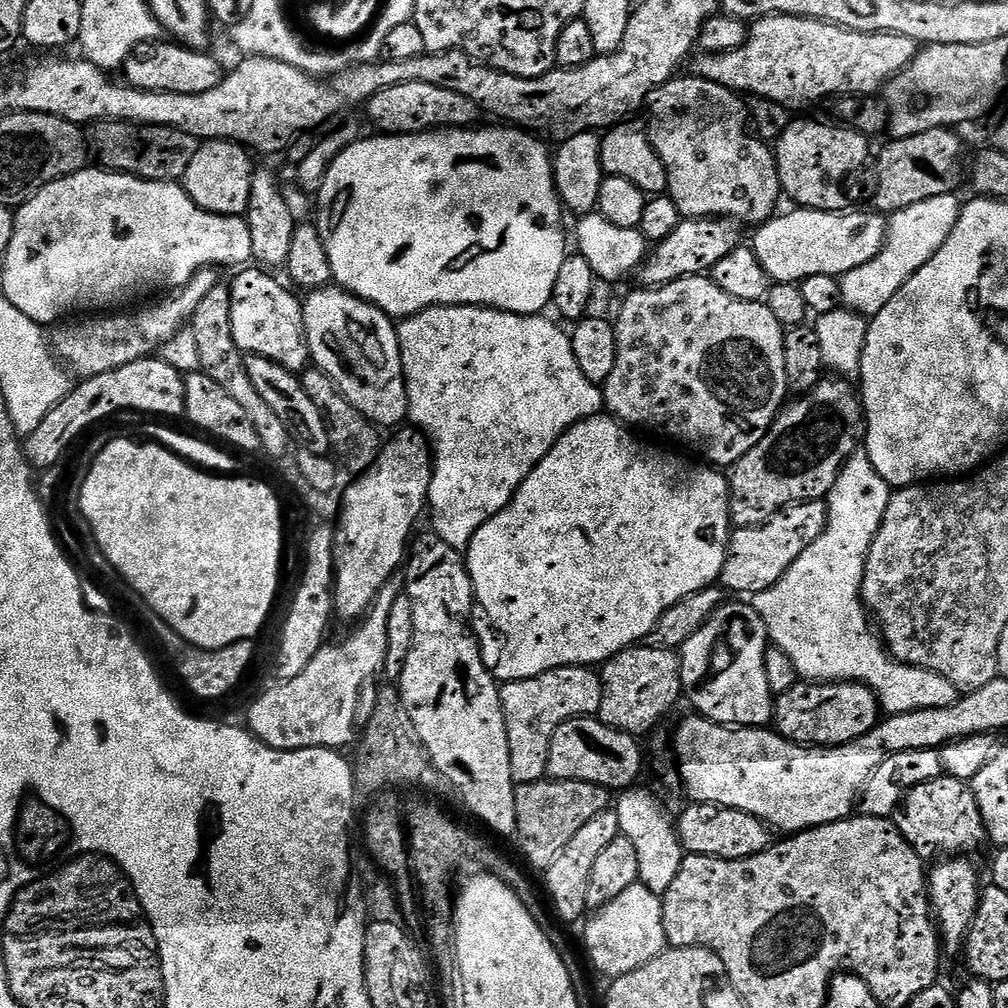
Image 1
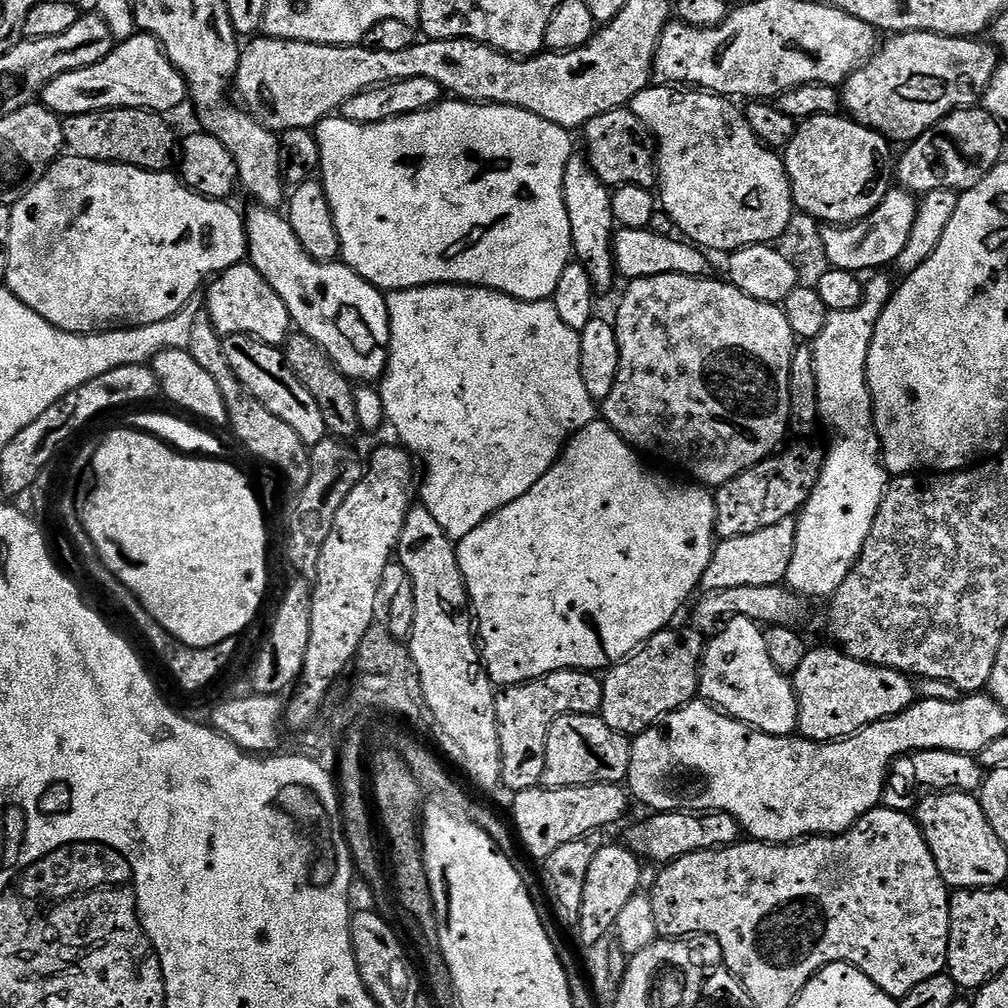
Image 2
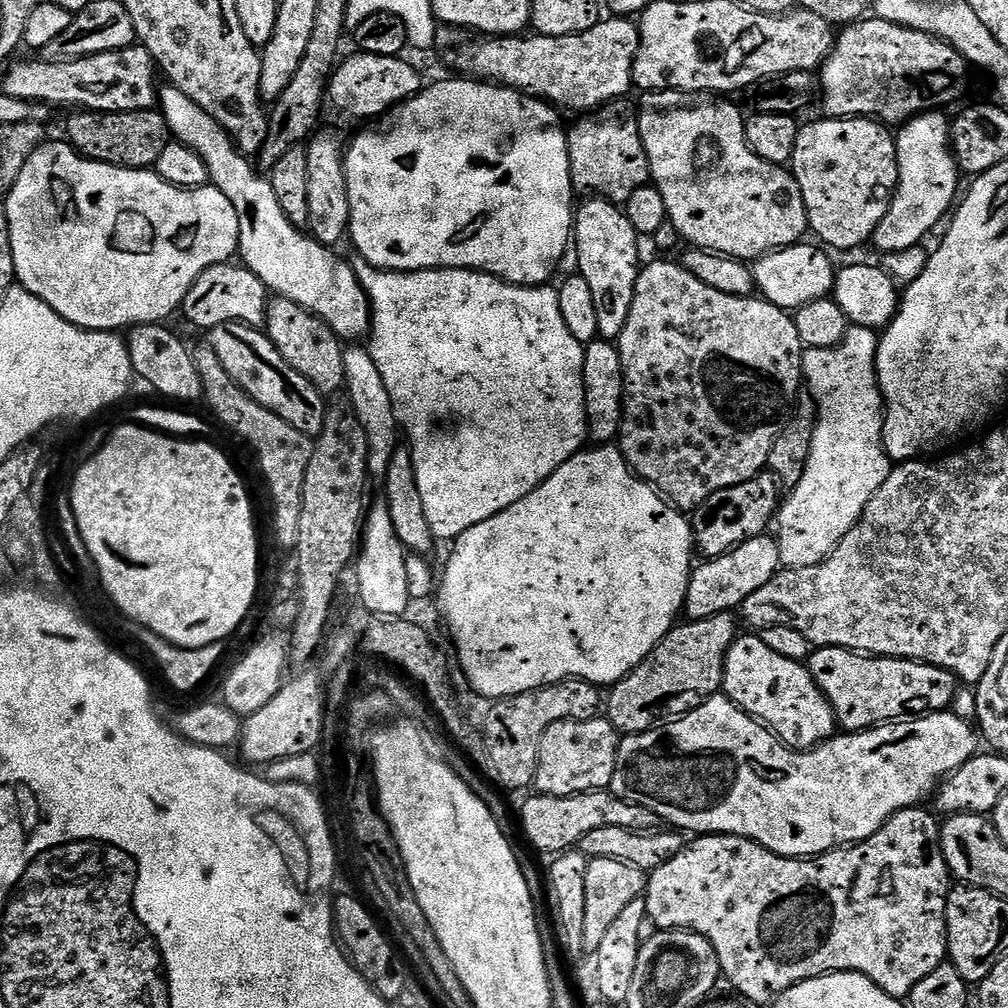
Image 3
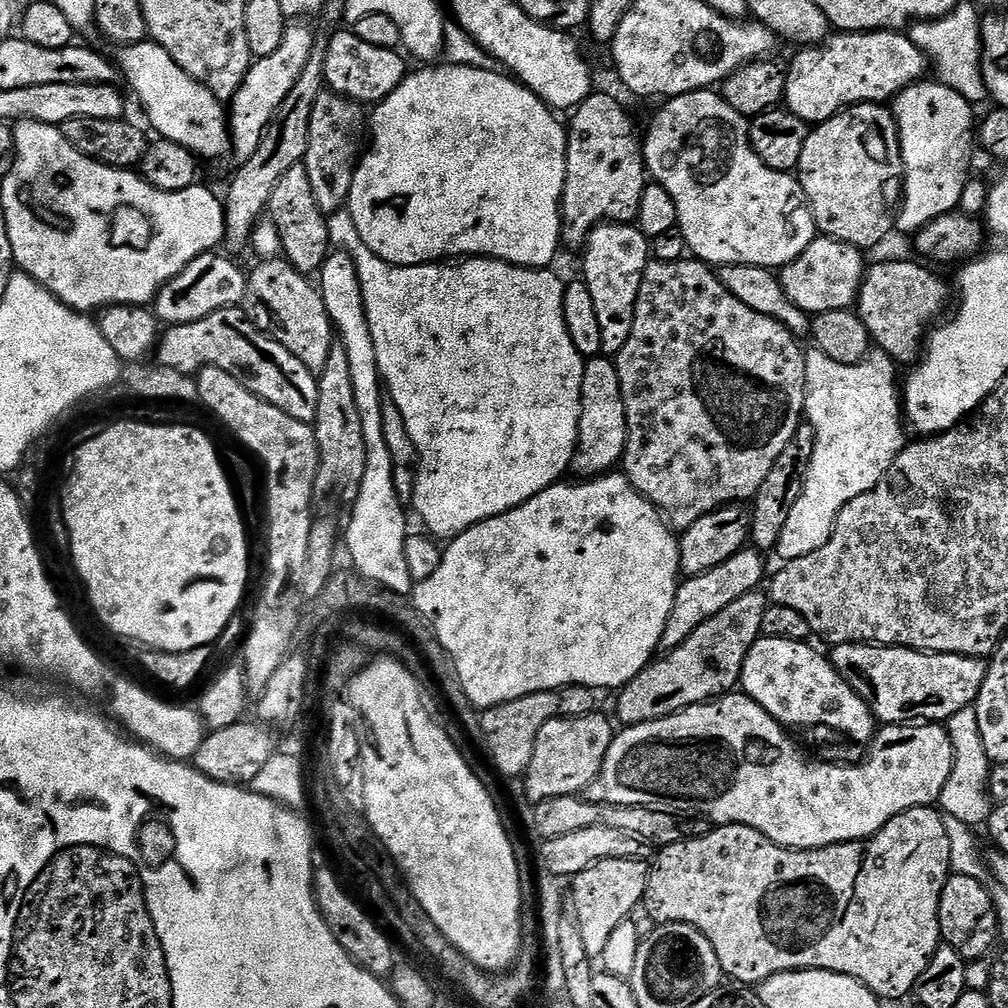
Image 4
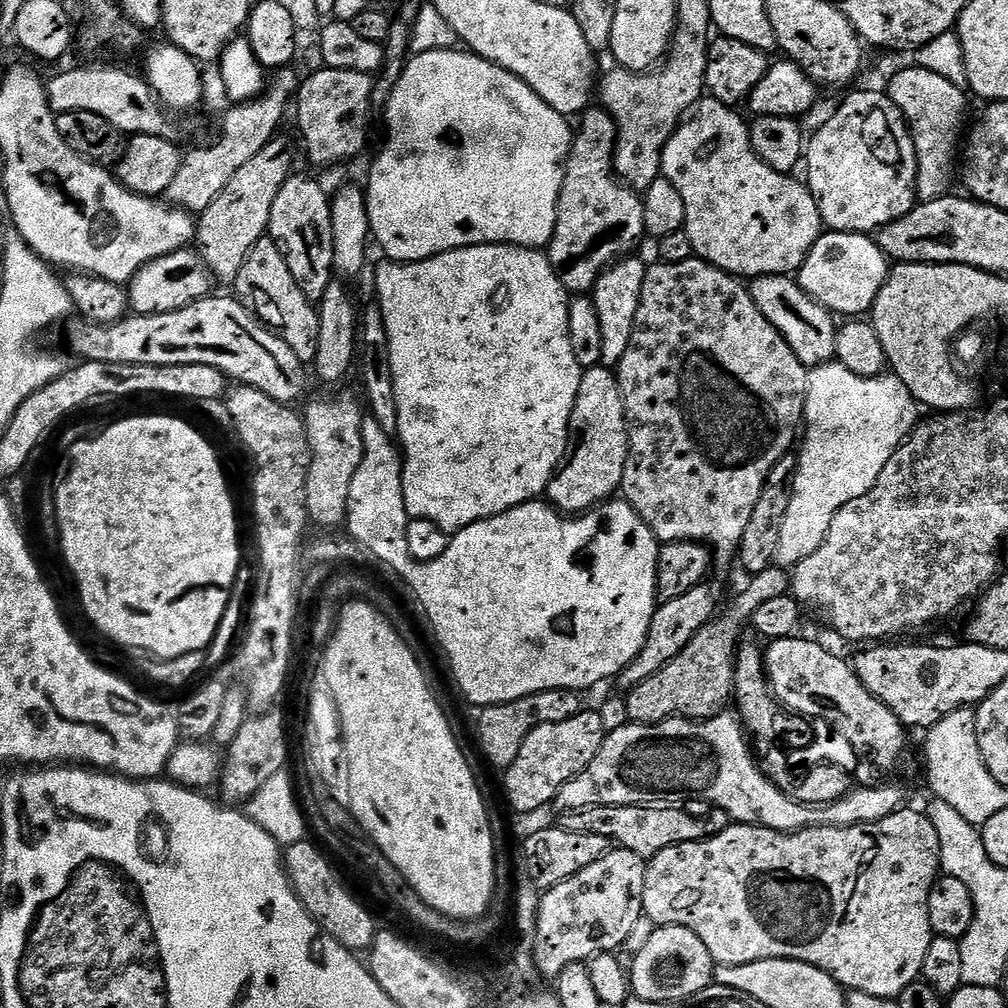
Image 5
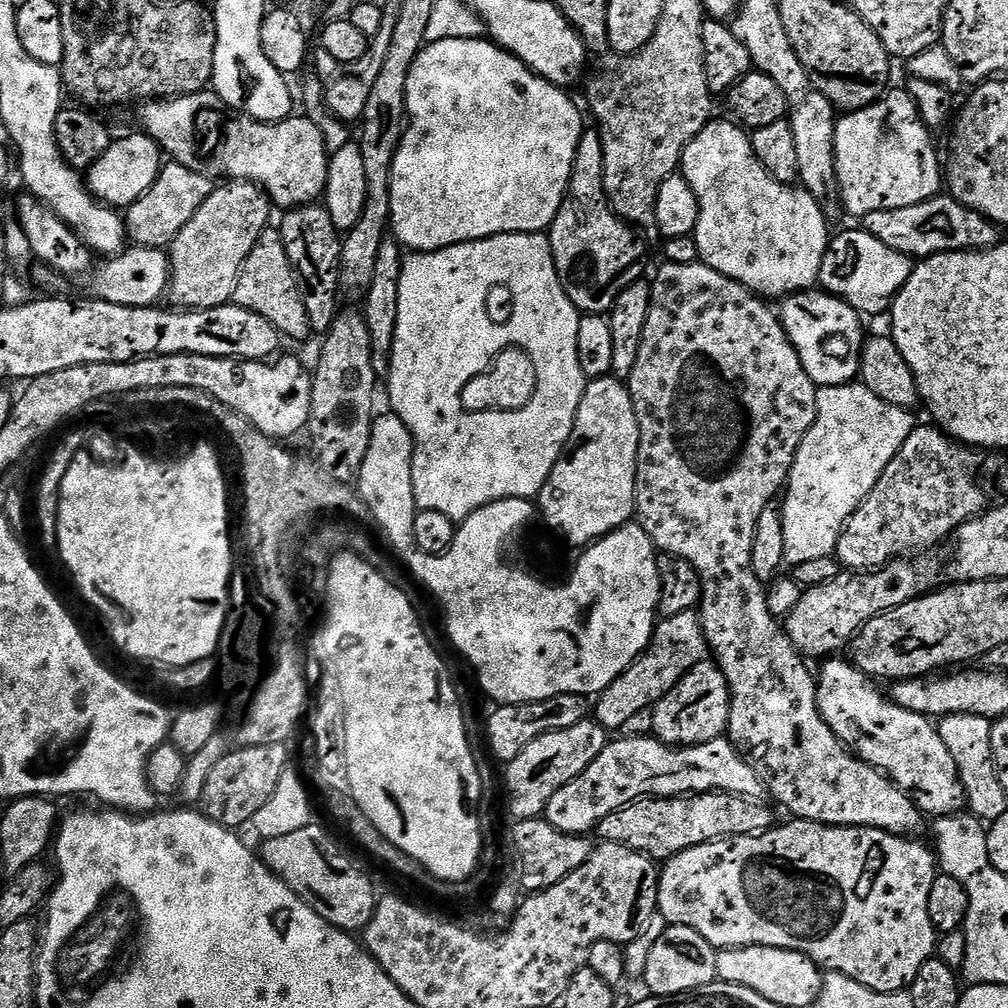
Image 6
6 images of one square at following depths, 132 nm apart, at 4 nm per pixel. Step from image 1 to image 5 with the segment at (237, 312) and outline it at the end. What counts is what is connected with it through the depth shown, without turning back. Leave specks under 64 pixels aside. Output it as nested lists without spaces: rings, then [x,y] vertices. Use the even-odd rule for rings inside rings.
[[[186,247],[141,268],[138,275],[127,285],[128,303],[137,316],[166,314],[170,310],[182,310],[204,299],[213,291],[212,284],[214,285],[214,277],[208,269],[208,263],[200,257],[199,251]]]

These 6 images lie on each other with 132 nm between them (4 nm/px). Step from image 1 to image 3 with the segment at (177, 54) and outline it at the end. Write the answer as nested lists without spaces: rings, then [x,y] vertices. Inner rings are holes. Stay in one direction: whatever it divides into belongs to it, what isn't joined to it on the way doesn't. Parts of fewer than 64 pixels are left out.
[[[143,46],[110,50],[93,56],[39,59],[20,60],[16,65],[13,63],[4,76],[3,92],[10,94],[10,98],[32,100],[36,104],[67,110],[142,112],[157,107],[158,69],[156,61]]]

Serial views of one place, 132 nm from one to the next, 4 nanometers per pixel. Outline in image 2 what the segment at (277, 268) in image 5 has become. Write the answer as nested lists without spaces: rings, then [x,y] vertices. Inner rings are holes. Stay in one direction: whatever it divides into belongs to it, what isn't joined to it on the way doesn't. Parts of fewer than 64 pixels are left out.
[[[303,334],[289,335],[283,345],[284,361],[294,370],[294,378],[310,390],[314,402],[318,402],[318,410],[322,410],[322,418],[328,427],[328,436],[345,442],[355,441],[355,436],[362,432],[358,422],[358,406],[353,381],[338,370],[336,363],[314,342],[314,338]]]

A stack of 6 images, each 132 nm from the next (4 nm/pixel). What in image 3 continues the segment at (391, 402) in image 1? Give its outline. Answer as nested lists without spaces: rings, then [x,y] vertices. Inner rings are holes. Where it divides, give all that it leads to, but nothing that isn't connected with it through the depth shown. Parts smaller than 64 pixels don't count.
[[[161,87],[158,108],[164,114],[169,133],[179,143],[193,148],[202,162],[206,162],[211,187],[222,190],[222,194],[230,198],[230,206],[238,210],[238,256],[243,267],[254,273],[269,293],[290,298],[317,316],[341,341],[363,341],[369,335],[372,314],[368,310],[368,295],[362,290],[351,263],[347,259],[339,260],[331,247],[320,244],[292,224],[278,206],[270,180],[259,176],[261,173],[254,167],[253,161],[237,149],[224,128],[212,121],[190,98],[186,98],[182,90]]]

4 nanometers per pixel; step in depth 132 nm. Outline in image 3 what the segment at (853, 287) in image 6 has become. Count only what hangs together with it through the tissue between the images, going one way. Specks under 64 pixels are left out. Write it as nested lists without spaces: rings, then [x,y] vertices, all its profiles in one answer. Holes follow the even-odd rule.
[[[808,243],[791,244],[789,248],[768,252],[751,265],[752,283],[763,299],[779,308],[795,310],[806,306],[806,302],[823,300],[833,291],[837,269],[832,268],[829,253],[815,243]]]

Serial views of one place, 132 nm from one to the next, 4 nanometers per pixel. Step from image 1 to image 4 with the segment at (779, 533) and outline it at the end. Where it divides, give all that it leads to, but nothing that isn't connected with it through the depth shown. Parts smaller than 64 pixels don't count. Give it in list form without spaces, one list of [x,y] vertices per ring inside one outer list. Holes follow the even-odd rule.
[[[741,550],[738,554],[726,558],[722,566],[714,566],[714,570],[706,570],[697,576],[687,577],[677,587],[676,601],[664,627],[663,647],[665,649],[677,648],[691,632],[698,630],[698,626],[702,626],[702,622],[714,618],[718,610],[742,598],[742,594],[757,591],[761,587],[760,579],[764,576],[763,559],[765,560],[765,557],[759,551]]]

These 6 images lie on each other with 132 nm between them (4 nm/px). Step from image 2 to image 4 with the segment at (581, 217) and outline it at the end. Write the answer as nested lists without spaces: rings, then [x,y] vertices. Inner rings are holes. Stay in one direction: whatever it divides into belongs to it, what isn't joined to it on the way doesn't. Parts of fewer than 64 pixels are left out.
[[[600,224],[583,245],[584,273],[582,279],[594,298],[594,310],[602,326],[602,353],[614,358],[626,346],[630,330],[634,326],[634,310],[638,302],[638,290],[646,266],[650,262],[650,240],[635,224]]]

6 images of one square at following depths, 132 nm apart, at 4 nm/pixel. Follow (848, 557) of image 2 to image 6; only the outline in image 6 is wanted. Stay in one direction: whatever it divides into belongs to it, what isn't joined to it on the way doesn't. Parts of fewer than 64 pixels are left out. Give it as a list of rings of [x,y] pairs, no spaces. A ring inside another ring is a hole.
[[[849,382],[820,388],[816,393],[816,417],[810,430],[802,438],[788,475],[788,482],[782,492],[781,516],[783,534],[783,556],[785,563],[791,567],[802,562],[812,562],[817,558],[831,555],[844,528],[844,523],[851,518],[854,510],[874,490],[882,470],[890,466],[894,454],[902,450],[902,440],[910,438],[914,427],[913,413],[906,408],[890,406],[882,402],[878,394],[859,382]]]

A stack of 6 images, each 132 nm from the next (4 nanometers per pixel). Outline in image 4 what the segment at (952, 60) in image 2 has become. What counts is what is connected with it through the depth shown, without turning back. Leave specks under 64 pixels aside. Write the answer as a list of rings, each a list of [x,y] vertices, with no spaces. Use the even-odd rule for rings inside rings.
[[[900,30],[830,34],[815,46],[804,46],[787,65],[783,107],[815,126],[854,104],[884,104],[910,84],[925,79],[926,57]]]

